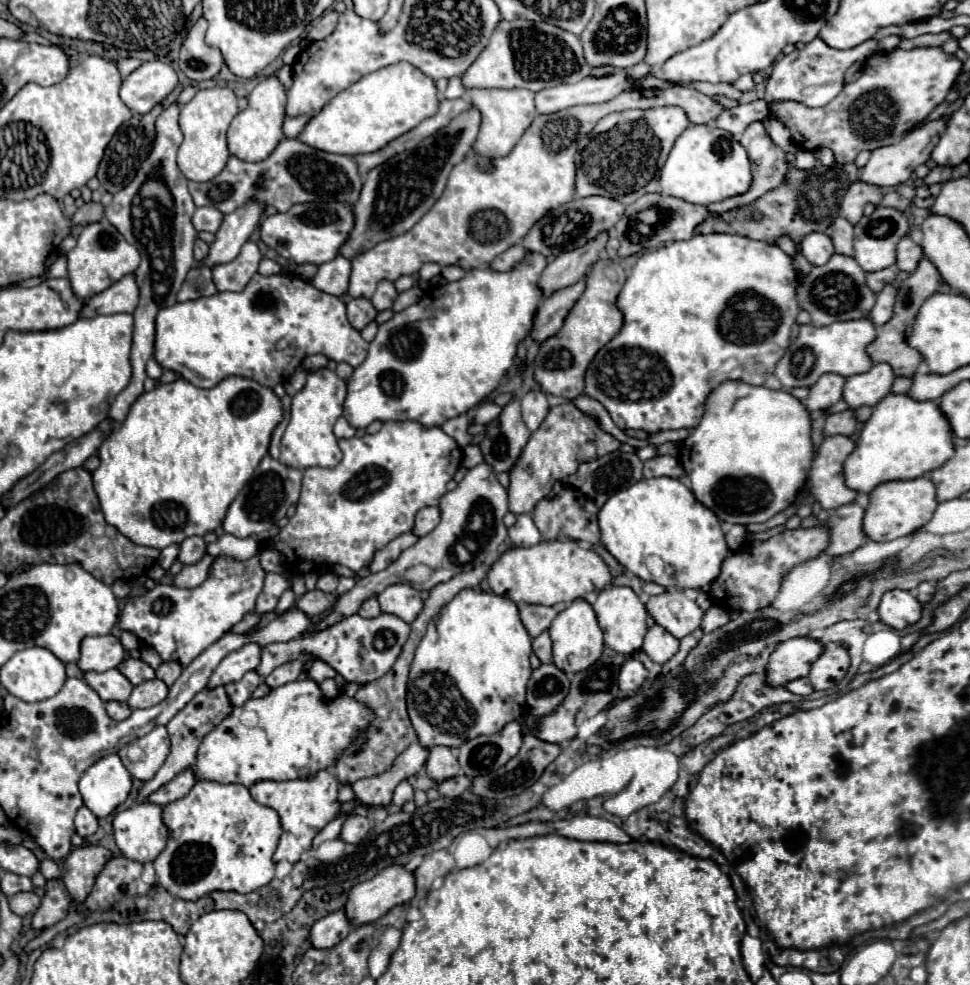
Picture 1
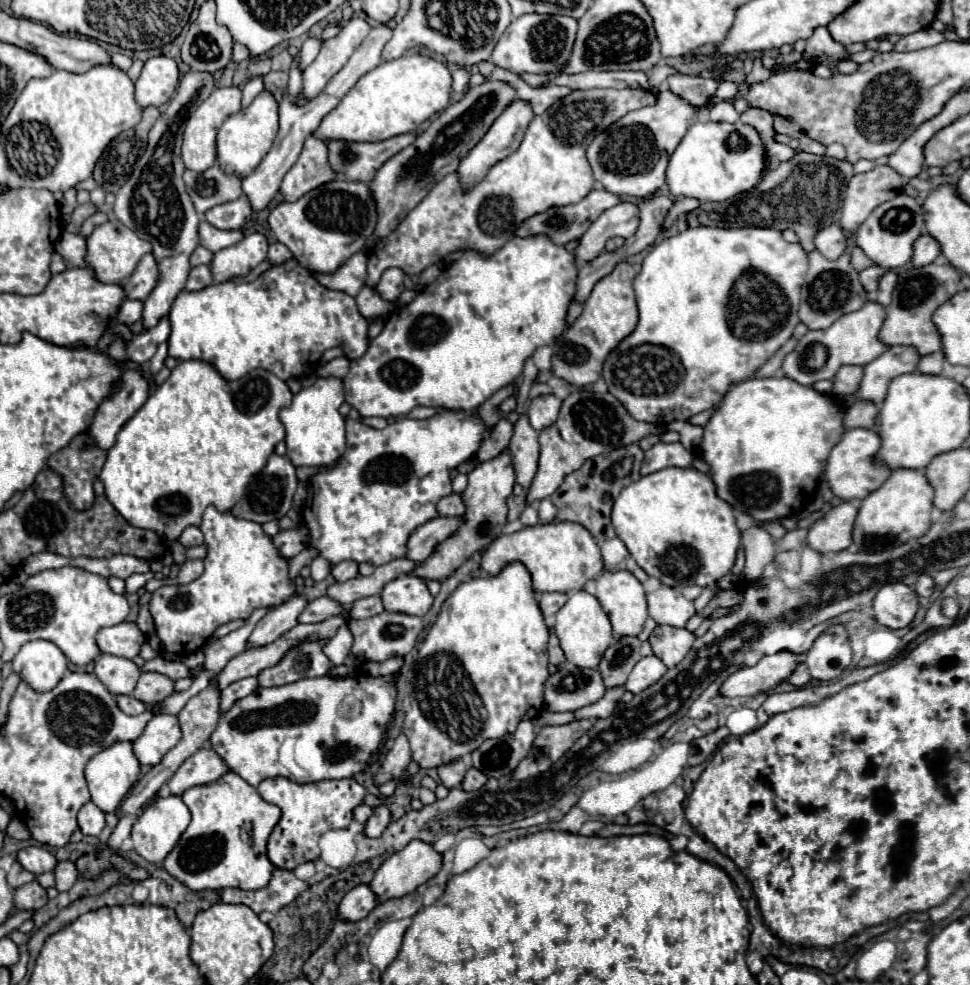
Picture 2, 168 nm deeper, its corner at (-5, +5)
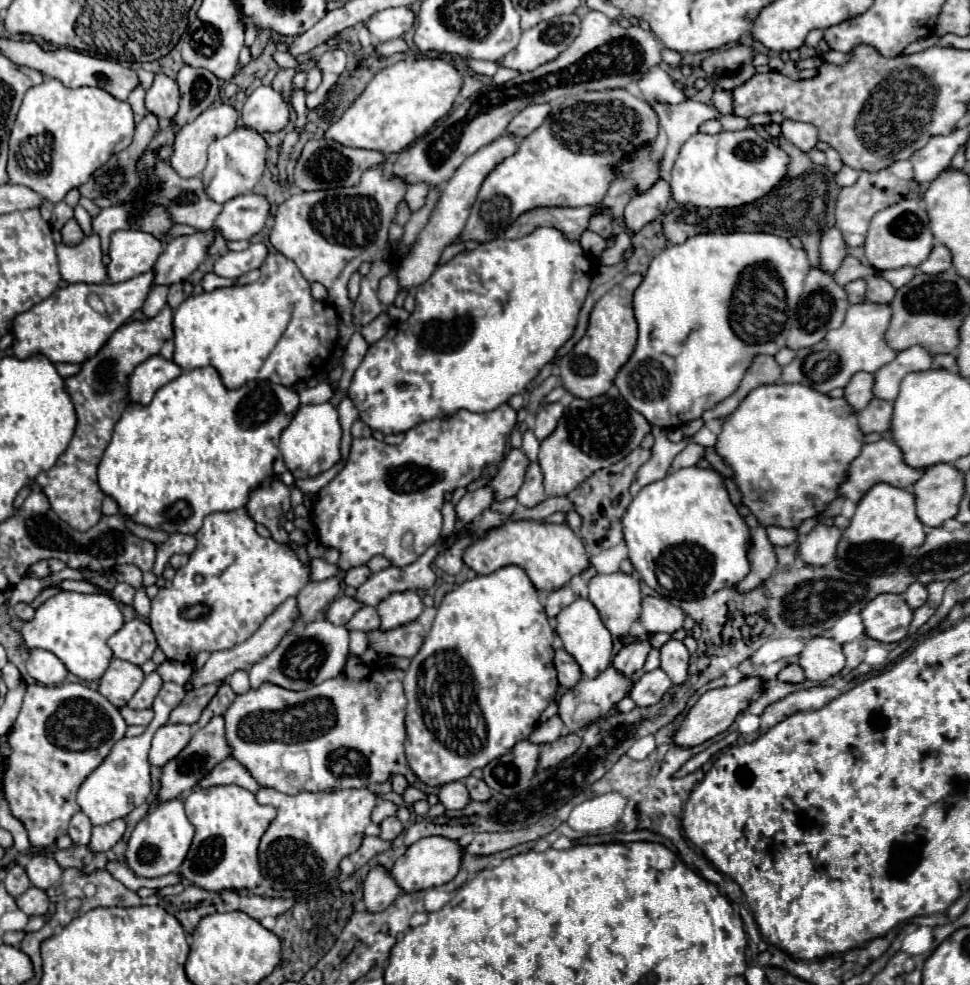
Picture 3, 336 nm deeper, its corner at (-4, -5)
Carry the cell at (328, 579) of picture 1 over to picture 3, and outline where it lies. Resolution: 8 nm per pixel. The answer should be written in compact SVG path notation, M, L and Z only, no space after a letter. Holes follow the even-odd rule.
M356 566L356 568L350 568L346 574L344 574L344 584L346 586L352 586L352 588L358 588L360 584L364 584L370 576L370 570L368 566Z

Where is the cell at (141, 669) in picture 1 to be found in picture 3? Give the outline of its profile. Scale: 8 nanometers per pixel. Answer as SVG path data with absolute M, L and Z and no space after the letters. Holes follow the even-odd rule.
M288 598L288 602L284 602L284 606L280 606L280 610L276 610L276 614L270 614L264 622L264 626L260 626L260 630L248 638L246 642L230 648L230 650L222 650L222 652L212 652L212 656L208 658L208 662L202 666L202 670L194 670L190 674L190 678L186 680L186 684L190 684L194 690L202 688L206 684L212 684L216 680L224 680L226 676L238 672L238 670L250 670L260 658L264 658L266 654L270 654L278 642L288 634L288 630L294 626L294 616L296 616L296 600Z

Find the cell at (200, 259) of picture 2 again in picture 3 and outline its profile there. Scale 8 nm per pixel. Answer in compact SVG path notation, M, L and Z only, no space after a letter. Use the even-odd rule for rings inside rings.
M182 282L172 284L172 286L170 286L170 292L168 292L168 304L170 304L172 308L178 308L184 298L186 298L186 296L184 296L184 292L182 292Z

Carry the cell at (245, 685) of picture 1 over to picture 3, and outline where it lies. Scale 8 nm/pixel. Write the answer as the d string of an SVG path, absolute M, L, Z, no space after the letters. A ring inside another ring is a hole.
M222 684L220 690L218 690L218 694L212 698L212 702L202 712L202 718L196 722L196 728L206 726L212 716L224 716L226 714L226 708L234 702L234 698L236 698L236 694L232 692L232 688L228 684Z

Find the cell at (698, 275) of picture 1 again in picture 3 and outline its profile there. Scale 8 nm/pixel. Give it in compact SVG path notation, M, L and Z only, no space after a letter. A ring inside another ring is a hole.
M736 232L736 234L720 234L720 236L718 234L698 234L694 238L688 238L684 244L666 246L650 262L642 284L634 292L634 314L638 320L638 344L632 356L628 358L628 362L618 370L614 378L614 386L618 388L620 396L628 402L628 406L632 406L632 410L640 412L652 426L658 426L662 430L674 430L686 422L700 418L704 410L714 408L718 402L728 398L738 388L744 372L750 368L752 360L758 354L774 356L780 348L786 346L786 336L788 336L788 330L792 328L792 318L796 314L796 304L802 294L802 282L804 282L804 274L808 272L808 268L810 268L810 262L804 250L792 248L788 238L780 238L780 236L764 234L764 232L756 232L756 234Z

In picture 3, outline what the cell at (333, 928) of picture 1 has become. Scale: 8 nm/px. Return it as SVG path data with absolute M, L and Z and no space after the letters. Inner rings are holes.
M372 868L364 880L366 912L376 914L386 910L400 892L402 890L396 886L396 882L392 882L390 874L384 872L384 868Z

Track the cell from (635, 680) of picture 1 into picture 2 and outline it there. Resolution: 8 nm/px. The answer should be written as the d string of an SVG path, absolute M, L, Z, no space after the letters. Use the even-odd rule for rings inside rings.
M647 656L647 658L639 660L637 666L633 668L633 672L629 674L629 678L625 682L625 690L639 694L639 692L651 688L655 682L659 682L659 678L665 672L667 672L667 666L657 656Z

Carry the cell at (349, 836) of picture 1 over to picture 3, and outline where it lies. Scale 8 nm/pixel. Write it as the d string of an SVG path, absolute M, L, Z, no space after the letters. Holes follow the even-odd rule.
M390 816L390 818L382 820L382 824L380 824L380 838L382 840L394 840L402 830L404 830L402 822L396 816Z

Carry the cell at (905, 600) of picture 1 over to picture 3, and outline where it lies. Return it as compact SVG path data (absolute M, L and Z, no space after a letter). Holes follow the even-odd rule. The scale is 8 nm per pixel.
M880 594L862 610L866 634L878 642L900 642L910 628L912 610L902 594Z

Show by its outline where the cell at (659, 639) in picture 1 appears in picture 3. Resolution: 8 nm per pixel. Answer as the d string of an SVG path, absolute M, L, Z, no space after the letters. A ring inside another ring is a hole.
M668 640L660 648L660 668L670 676L672 684L682 684L688 676L688 650L678 640Z

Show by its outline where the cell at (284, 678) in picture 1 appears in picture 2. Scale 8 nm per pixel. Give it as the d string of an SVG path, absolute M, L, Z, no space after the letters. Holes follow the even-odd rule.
M345 622L345 624L335 632L335 636L331 638L331 642L325 646L325 654L331 658L333 666L341 666L343 660L349 656L351 646L353 646L353 636L351 636L349 626L347 626L347 622Z

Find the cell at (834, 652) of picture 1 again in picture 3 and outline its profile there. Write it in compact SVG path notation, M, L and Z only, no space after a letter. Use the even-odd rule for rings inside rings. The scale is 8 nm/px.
M816 636L800 654L800 666L804 668L808 680L826 682L828 678L842 672L842 668L846 666L846 658L840 644L830 638Z

